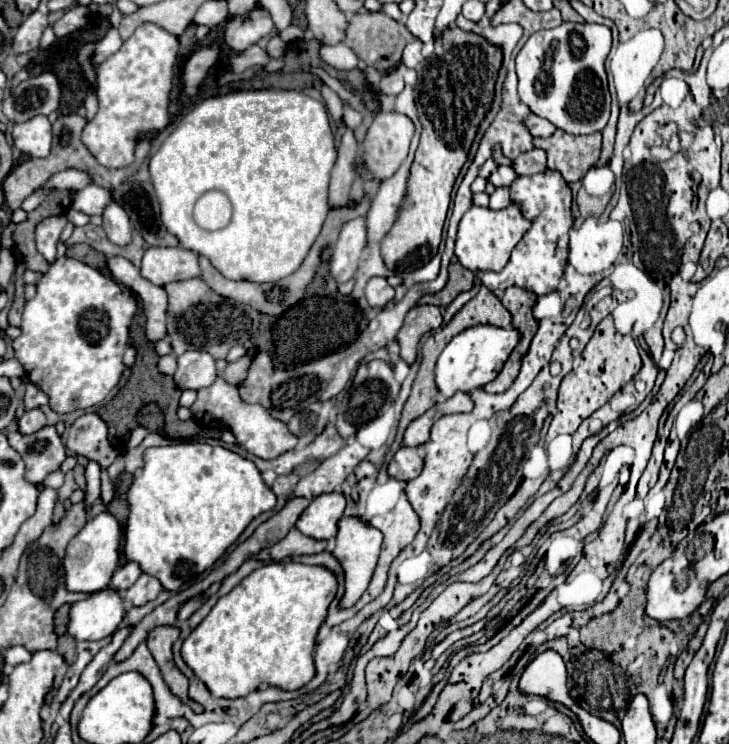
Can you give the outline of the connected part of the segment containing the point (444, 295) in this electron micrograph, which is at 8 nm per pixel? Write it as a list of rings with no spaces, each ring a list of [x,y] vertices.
[[[452,263],[450,265],[450,277],[448,283],[442,291],[432,293],[432,295],[424,295],[420,299],[422,305],[436,305],[436,307],[448,307],[462,291],[470,291],[474,285],[474,273],[468,271],[466,267],[462,267],[460,263]]]

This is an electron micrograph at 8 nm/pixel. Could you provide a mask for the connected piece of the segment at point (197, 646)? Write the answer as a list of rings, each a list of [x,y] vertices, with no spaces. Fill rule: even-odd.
[[[288,560],[285,564],[282,562],[276,563],[275,561],[264,564],[262,567],[256,569],[256,571],[252,571],[246,579],[242,579],[242,583],[236,585],[228,595],[224,595],[224,597],[218,599],[218,603],[208,613],[208,617],[184,639],[184,643],[182,643],[182,659],[194,671],[194,675],[204,681],[204,685],[208,687],[208,691],[212,693],[212,697],[226,697],[226,699],[246,697],[248,693],[256,691],[256,687],[260,683],[268,683],[268,685],[274,685],[274,687],[280,687],[280,689],[286,689],[286,691],[300,689],[302,685],[306,685],[314,677],[314,639],[316,639],[316,633],[318,633],[320,625],[326,619],[326,609],[328,609],[330,601],[334,599],[336,589],[338,589],[338,581],[336,581],[336,577],[326,567],[302,565],[302,563],[293,560]]]

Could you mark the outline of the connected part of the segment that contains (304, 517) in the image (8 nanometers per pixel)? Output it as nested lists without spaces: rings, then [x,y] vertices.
[[[340,493],[318,495],[296,521],[296,529],[312,539],[330,539],[338,531],[338,521],[344,515],[344,509],[346,509],[344,495]]]

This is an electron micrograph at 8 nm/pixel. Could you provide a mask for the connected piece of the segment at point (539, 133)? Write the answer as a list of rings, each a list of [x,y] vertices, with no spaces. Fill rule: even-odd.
[[[534,113],[528,117],[526,123],[528,123],[528,129],[530,129],[530,133],[534,137],[550,137],[556,131],[556,127],[548,119],[542,119],[542,117],[534,115]]]

